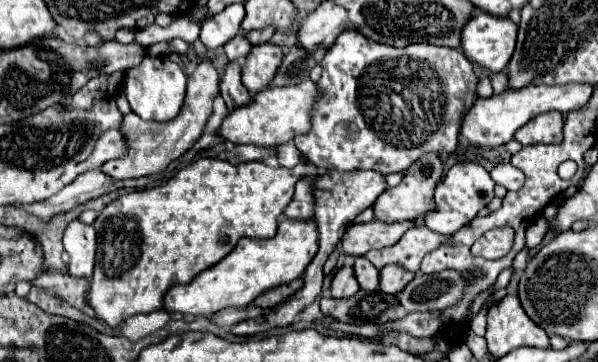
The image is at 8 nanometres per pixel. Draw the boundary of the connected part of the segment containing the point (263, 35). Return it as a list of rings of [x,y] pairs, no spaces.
[[[264,28],[264,30],[252,30],[252,32],[246,32],[244,36],[250,40],[252,46],[258,46],[258,44],[268,42],[272,34],[274,34],[274,28]]]

